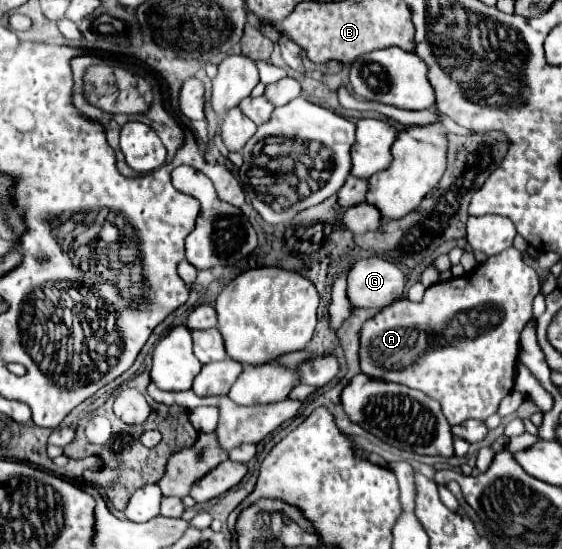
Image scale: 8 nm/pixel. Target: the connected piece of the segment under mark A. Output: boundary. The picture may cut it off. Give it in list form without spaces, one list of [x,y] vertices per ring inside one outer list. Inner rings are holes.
[[[508,247],[506,251],[488,257],[488,261],[480,263],[472,273],[428,287],[420,303],[398,299],[368,319],[360,331],[360,369],[370,377],[402,383],[436,399],[450,425],[458,425],[466,419],[484,421],[488,417],[464,415],[492,415],[502,397],[512,391],[520,349],[518,337],[526,321],[532,317],[532,301],[538,291],[540,283],[536,271],[524,263],[518,249]]]

